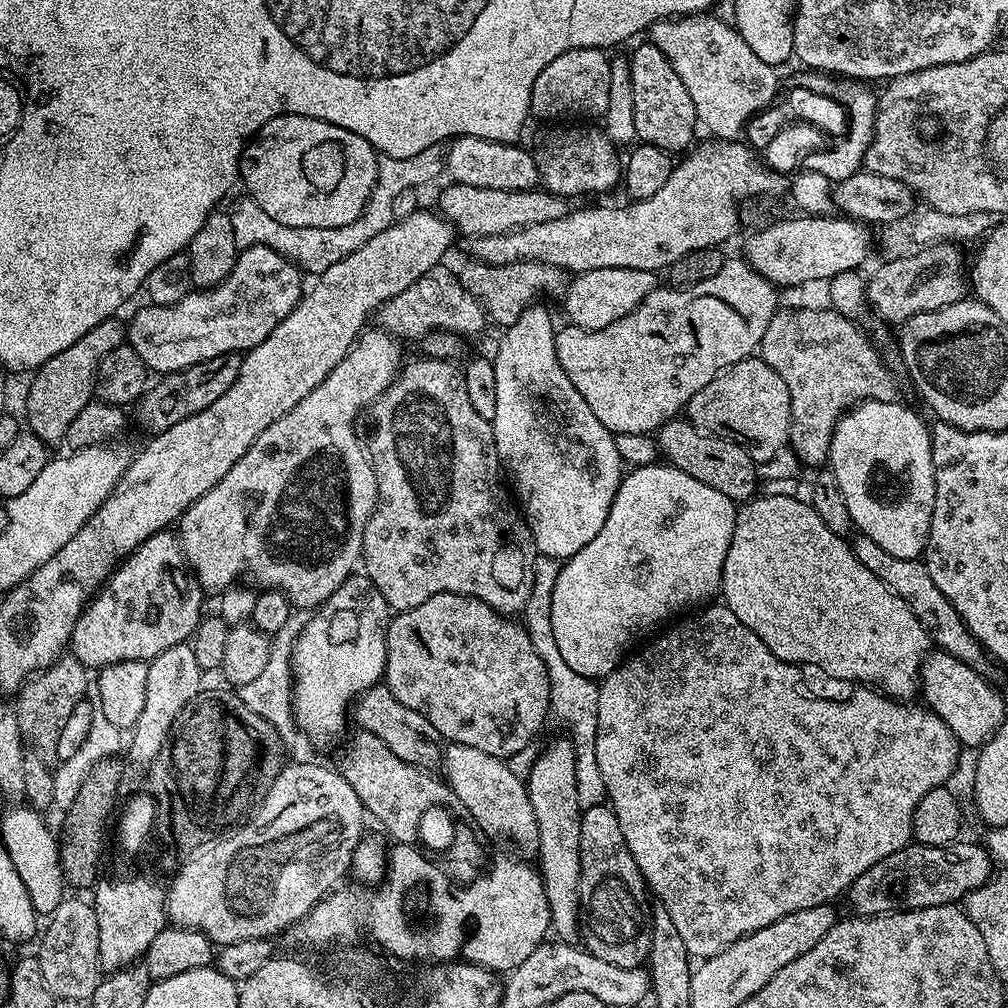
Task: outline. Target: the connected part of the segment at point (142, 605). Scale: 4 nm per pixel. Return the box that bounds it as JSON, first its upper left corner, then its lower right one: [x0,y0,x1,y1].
[70,530,205,670]

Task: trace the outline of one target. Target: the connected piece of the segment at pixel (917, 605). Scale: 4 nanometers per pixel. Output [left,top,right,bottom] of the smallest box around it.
[852,534,984,667]

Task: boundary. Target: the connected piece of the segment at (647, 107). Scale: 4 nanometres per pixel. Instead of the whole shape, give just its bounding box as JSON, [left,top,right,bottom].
[628,42,698,154]

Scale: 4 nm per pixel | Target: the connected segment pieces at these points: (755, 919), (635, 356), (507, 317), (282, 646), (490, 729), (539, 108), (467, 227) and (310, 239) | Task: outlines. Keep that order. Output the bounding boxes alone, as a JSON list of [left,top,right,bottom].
[[596,606,962,958],[556,259,778,434],[458,260,570,326],[237,610,310,748],[386,592,554,758],[531,47,610,118],[438,182,570,237],[259,154,426,274]]

